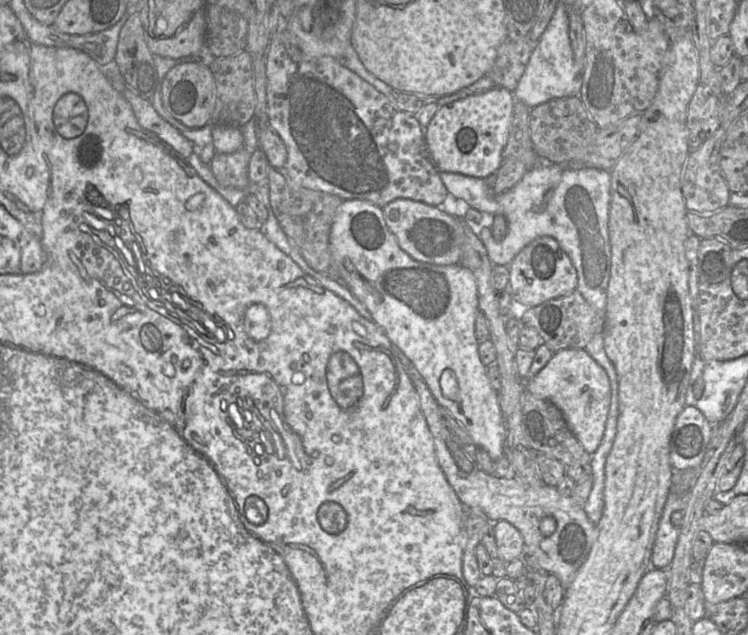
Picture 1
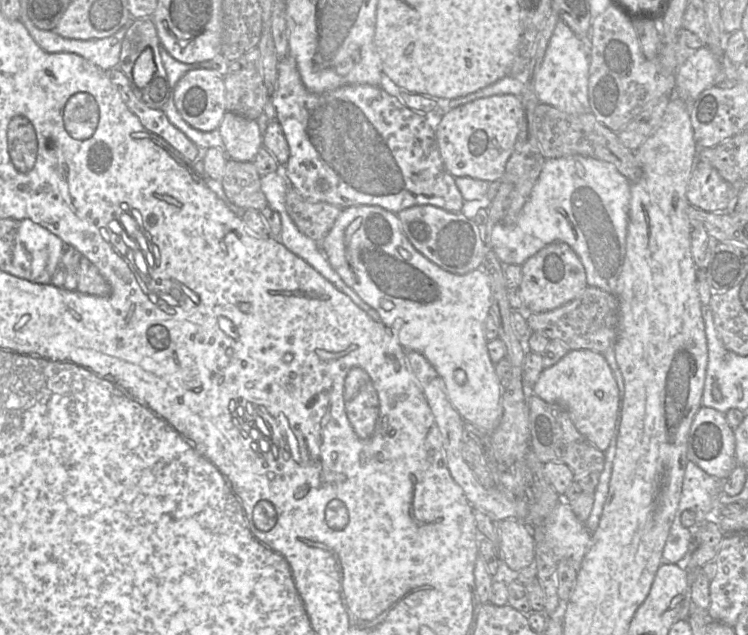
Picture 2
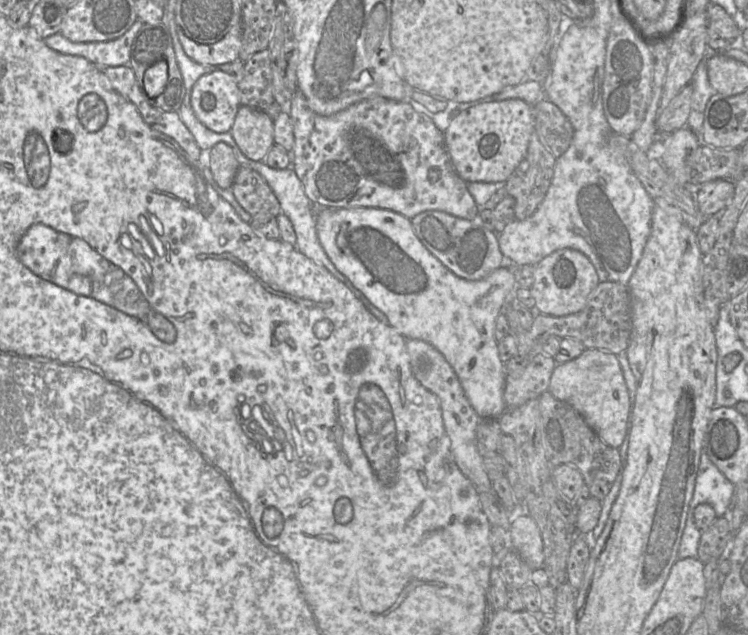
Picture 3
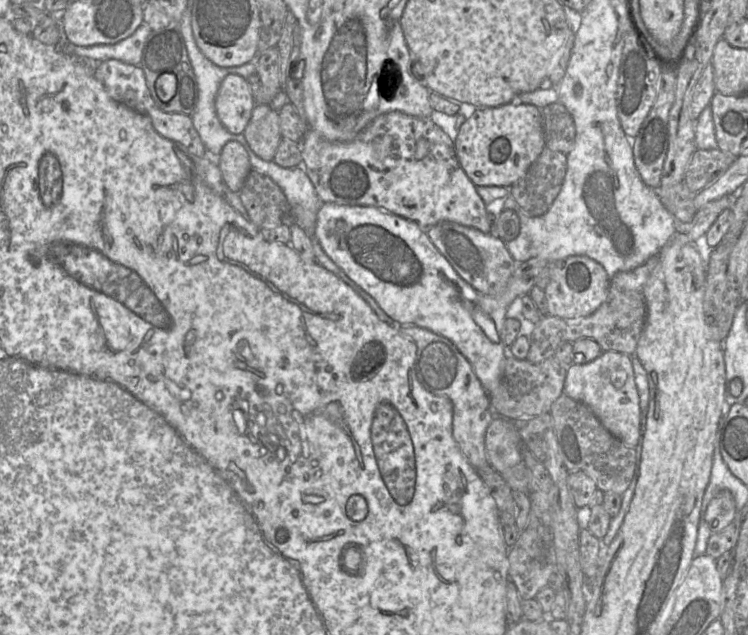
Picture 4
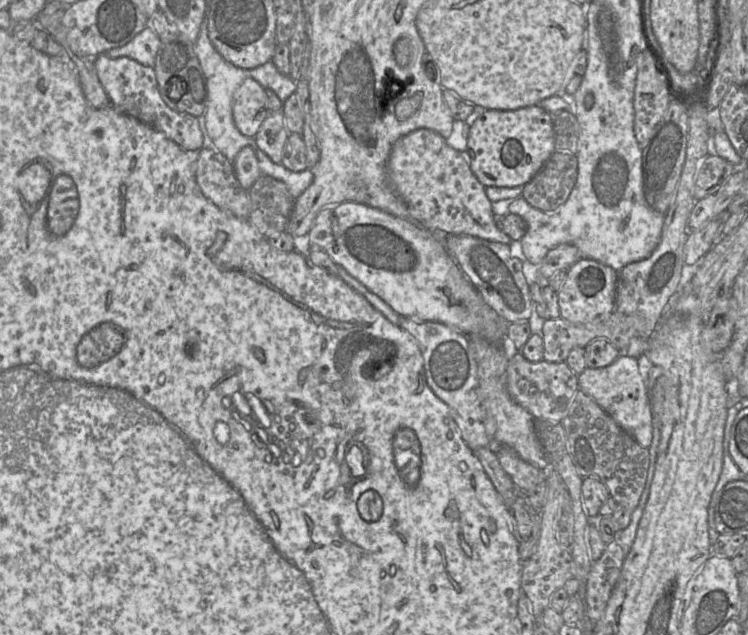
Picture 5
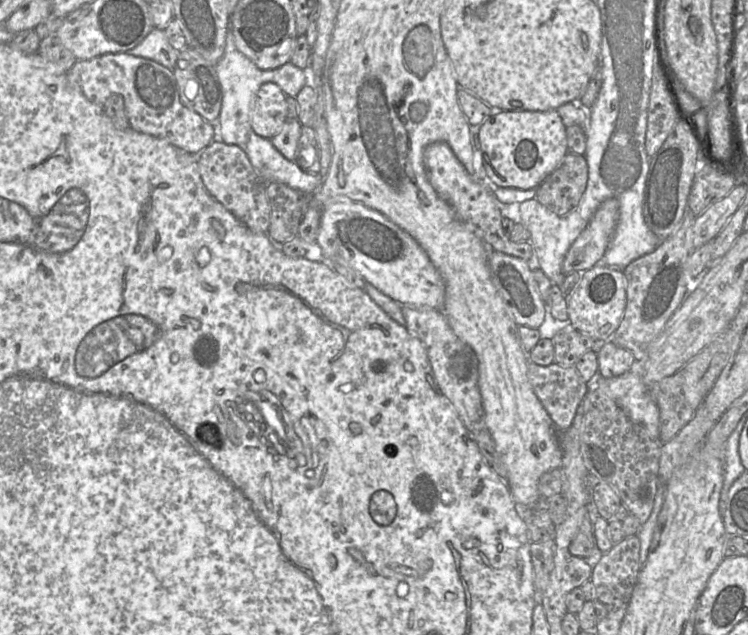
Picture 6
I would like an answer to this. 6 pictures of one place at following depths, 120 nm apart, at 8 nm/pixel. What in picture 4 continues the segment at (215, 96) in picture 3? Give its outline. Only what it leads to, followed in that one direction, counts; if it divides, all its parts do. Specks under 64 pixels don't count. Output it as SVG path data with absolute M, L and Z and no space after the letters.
M230 73L220 84L215 110L221 124L232 134L241 134L248 125L256 103L247 79Z

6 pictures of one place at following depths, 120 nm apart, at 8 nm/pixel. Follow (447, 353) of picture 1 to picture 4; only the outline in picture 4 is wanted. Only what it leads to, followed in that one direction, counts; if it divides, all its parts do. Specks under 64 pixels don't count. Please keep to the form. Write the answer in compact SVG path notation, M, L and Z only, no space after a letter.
M325 203L317 214L314 237L326 255L350 279L371 295L393 320L403 326L429 330L450 340L470 363L482 387L490 394L503 375L508 356L508 349L502 342L508 307L514 299L529 293L543 269L549 266L549 262L536 257L517 263L506 287L500 293L484 295L473 289L458 275L430 241L426 229L378 207Z

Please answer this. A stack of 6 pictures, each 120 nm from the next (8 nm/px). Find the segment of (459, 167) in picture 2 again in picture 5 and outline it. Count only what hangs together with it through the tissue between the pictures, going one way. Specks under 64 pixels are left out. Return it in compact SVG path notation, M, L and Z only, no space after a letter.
M533 105L516 110L487 109L469 127L466 159L484 187L523 187L555 152L554 143L552 117L541 106Z

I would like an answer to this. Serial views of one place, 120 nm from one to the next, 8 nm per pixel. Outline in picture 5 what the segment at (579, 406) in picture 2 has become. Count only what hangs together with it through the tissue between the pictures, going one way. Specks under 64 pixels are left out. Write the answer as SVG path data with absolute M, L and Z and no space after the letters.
M621 354L606 367L587 367L578 375L578 387L631 435L637 443L644 448L650 446L653 436L651 403L636 358Z

